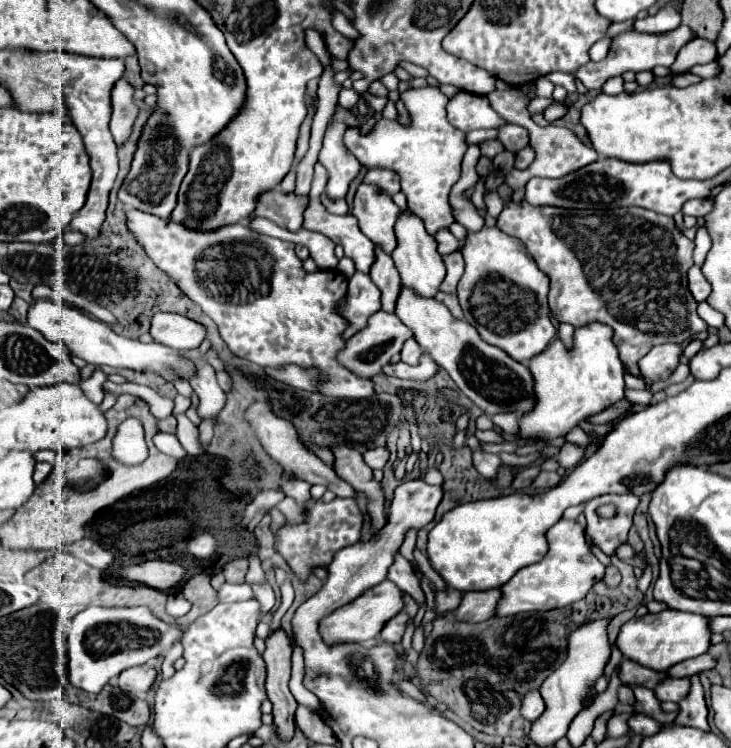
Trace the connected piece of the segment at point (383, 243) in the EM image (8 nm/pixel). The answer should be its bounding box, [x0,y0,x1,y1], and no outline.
[353,182,399,254]

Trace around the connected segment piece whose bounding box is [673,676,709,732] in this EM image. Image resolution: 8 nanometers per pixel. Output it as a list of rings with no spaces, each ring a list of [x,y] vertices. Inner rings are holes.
[[[691,676],[691,692],[689,696],[679,702],[681,710],[675,718],[673,724],[677,726],[691,726],[691,728],[699,728],[709,732],[709,724],[707,724],[707,704],[705,704],[705,692],[703,686],[699,682],[699,676]]]

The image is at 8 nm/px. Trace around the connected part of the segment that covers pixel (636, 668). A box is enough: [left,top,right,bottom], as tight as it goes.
[619,658,669,688]

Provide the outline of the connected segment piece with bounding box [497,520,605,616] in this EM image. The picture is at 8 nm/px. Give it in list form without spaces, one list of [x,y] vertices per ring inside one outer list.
[[[559,520],[547,532],[549,552],[547,556],[517,572],[501,590],[503,598],[497,606],[497,616],[513,616],[519,612],[537,612],[569,606],[589,592],[589,588],[605,576],[605,566],[595,558],[585,540],[585,528],[575,520]]]

